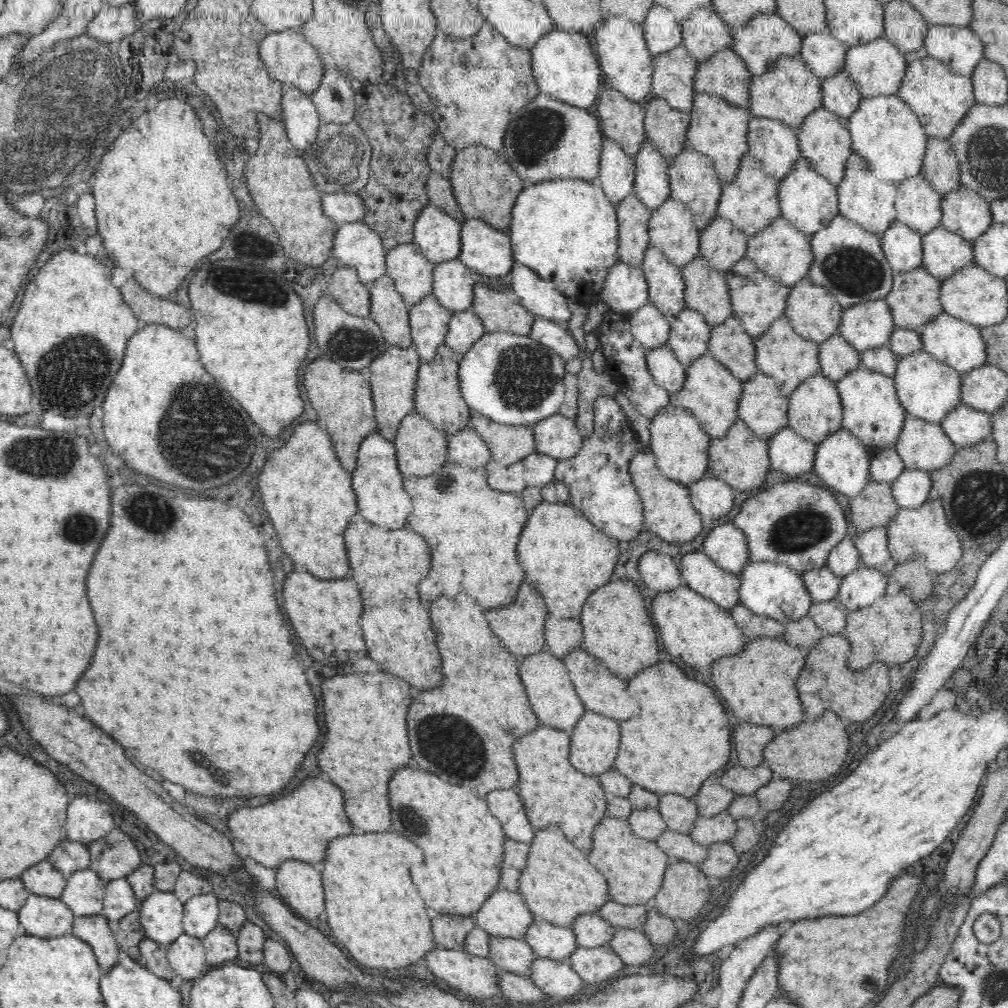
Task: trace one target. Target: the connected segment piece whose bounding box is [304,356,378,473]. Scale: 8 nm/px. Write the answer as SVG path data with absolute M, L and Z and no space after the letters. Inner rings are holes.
M322 356L306 366L304 370L304 388L314 402L312 408L319 416L318 422L328 431L333 449L342 466L350 473L357 467L357 450L361 442L372 433L378 432L375 406L369 379L366 372L349 371L341 367L328 356ZM330 396L322 402L322 398Z

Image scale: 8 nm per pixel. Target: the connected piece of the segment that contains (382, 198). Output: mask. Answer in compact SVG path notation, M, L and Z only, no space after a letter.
M388 82L363 85L355 94L355 121L362 128L367 144L373 148L371 156L371 172L368 174L367 185L358 191L365 200L365 217L363 222L381 236L384 248L388 251L393 247L413 242L413 223L420 214L421 209L430 203L426 196L425 185L427 176L432 171L426 160L426 151L430 145L430 135L435 128L429 113L414 108L411 99L396 90Z

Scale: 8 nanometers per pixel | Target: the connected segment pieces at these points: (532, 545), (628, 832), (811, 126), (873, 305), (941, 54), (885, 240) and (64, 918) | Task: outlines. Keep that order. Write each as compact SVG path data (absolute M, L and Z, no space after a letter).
M544 501L533 511L518 542L518 560L526 572L526 580L544 596L551 615L580 621L586 599L611 580L618 560L616 545L572 504Z
M606 816L593 830L593 849L587 855L608 883L612 900L626 906L646 905L661 889L665 870L673 860L654 841L640 838L626 819Z
M822 107L820 110L814 110L812 114L808 114L797 131L801 156L808 160L818 174L836 186L841 178L844 178L845 163L849 155L854 153L849 120Z
M885 299L858 303L843 310L839 332L860 353L865 350L889 346L889 338L896 328L892 313Z
M929 25L924 45L928 56L965 77L971 78L976 65L985 58L981 38L970 27Z
M896 220L879 237L881 250L894 273L923 266L924 252L920 233Z
M30 893L17 913L21 930L26 935L50 939L73 934L76 916L61 898Z

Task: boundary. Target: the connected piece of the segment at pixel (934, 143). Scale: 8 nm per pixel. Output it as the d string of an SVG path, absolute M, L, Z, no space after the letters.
M928 138L920 175L945 195L961 184L960 165L949 139Z

